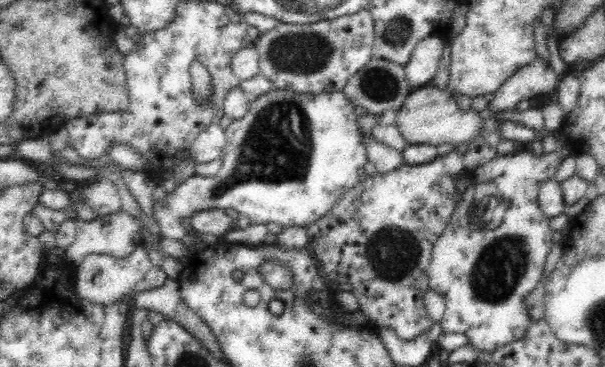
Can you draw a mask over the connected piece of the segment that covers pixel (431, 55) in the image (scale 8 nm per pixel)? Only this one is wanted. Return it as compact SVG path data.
M427 37L416 44L409 62L403 66L408 83L413 88L431 83L439 68L446 41L447 39L442 37Z

